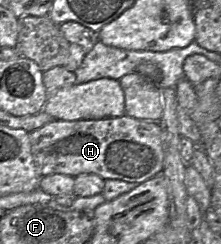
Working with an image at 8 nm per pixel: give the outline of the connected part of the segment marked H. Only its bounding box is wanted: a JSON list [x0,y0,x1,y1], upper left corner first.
[30,115,164,184]

